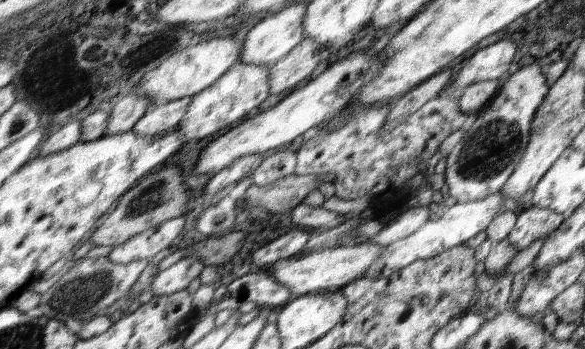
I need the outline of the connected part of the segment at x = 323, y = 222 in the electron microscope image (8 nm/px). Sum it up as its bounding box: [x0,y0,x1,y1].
[291,203,347,231]

